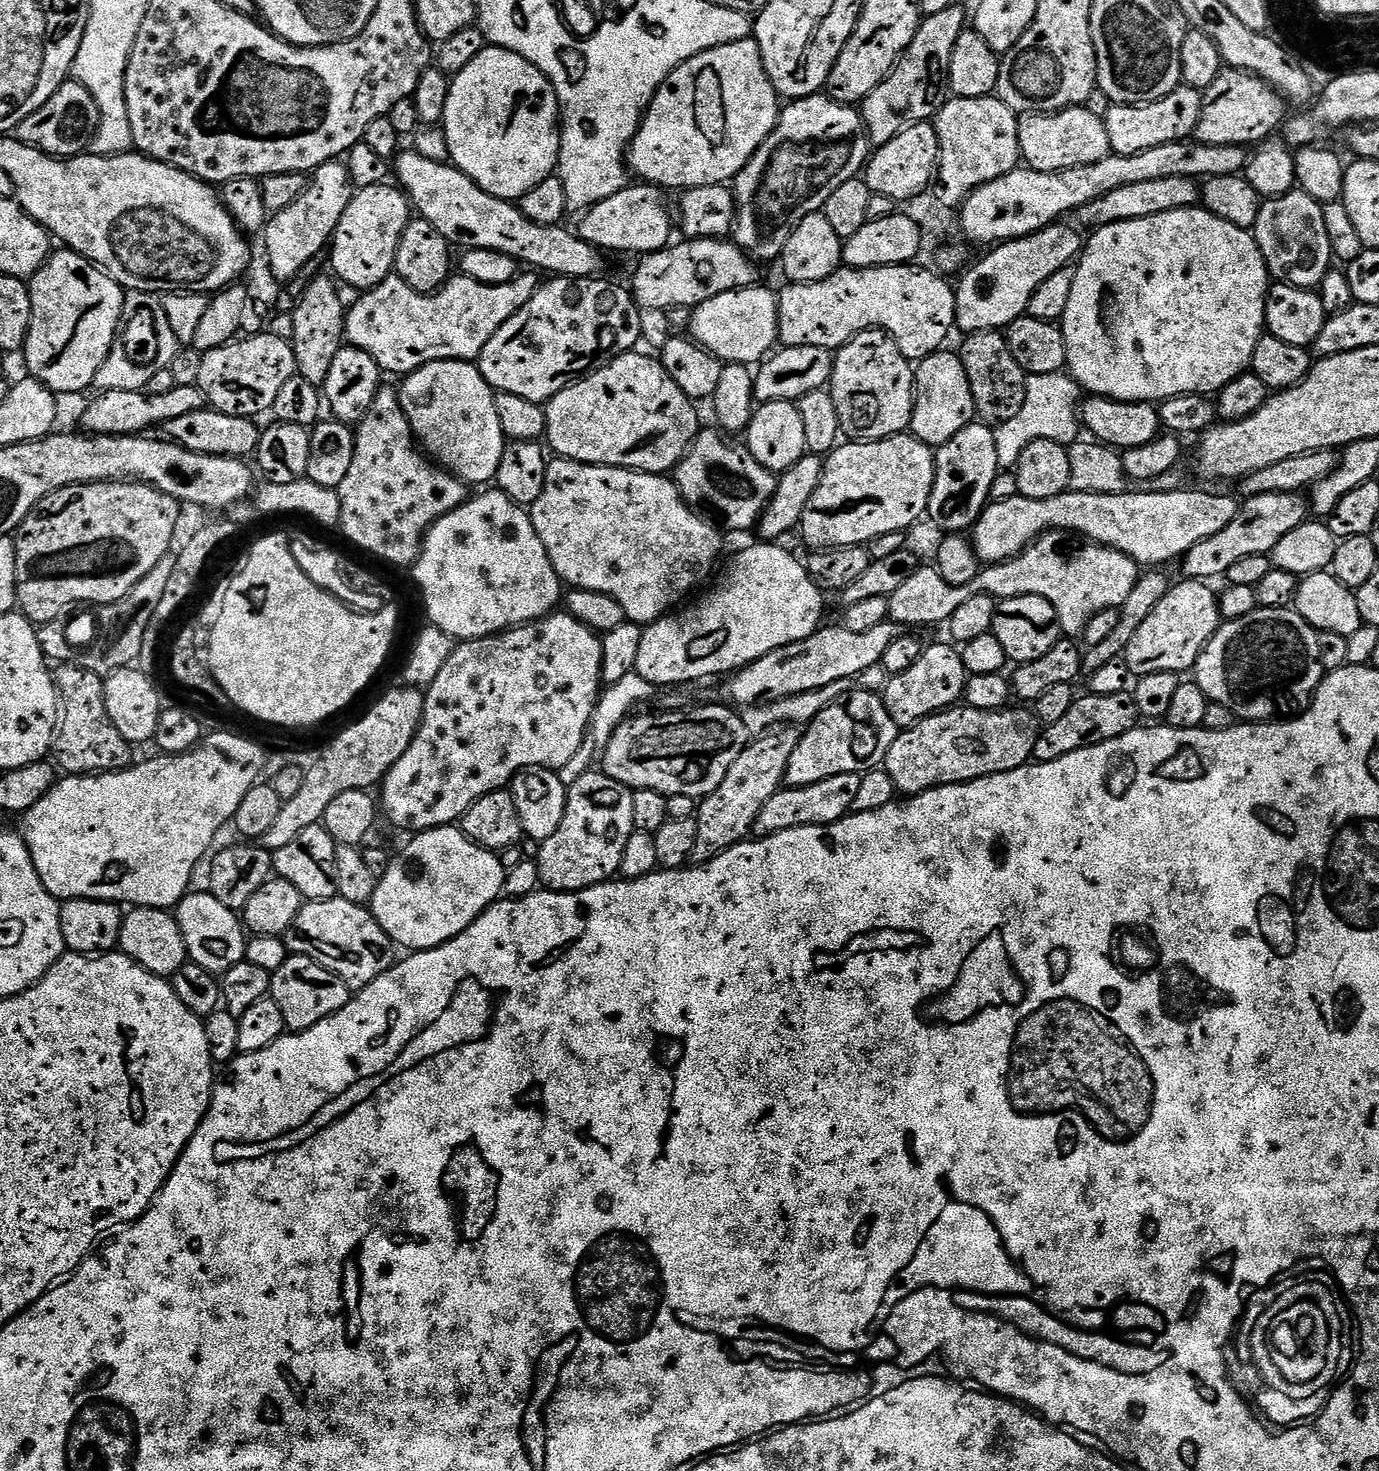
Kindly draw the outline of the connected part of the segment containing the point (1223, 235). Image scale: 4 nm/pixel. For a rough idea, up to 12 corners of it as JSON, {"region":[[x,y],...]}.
{"region":[[1203,206],[1087,237],[1085,393],[1219,393],[1266,332],[1249,229]]}

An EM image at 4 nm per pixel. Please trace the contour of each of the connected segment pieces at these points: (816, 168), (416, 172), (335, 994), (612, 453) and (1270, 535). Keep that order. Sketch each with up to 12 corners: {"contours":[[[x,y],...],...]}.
{"contours":[[[783,105],[734,181],[734,242],[779,261],[863,173],[859,107]],[[395,157],[419,219],[460,250],[596,278],[601,249],[486,194],[451,162]],[[289,955],[270,998],[289,1033],[310,1030],[353,995],[338,974]],[[623,352],[544,408],[557,457],[668,474],[702,430]],[[1300,492],[1247,497],[1226,530],[1183,557],[1212,582],[1250,554],[1269,555],[1309,519]]]}

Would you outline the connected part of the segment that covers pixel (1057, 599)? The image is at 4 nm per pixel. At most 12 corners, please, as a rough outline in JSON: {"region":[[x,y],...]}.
{"region":[[1057,530],[970,587],[935,566],[888,597],[891,623],[943,625],[974,593],[1041,596],[1061,633],[1124,605],[1141,574],[1126,554]]}

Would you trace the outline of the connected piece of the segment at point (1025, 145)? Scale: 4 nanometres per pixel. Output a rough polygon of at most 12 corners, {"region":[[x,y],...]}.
{"region":[[1087,106],[1019,117],[1020,155],[1039,172],[1102,162],[1103,119]]}

